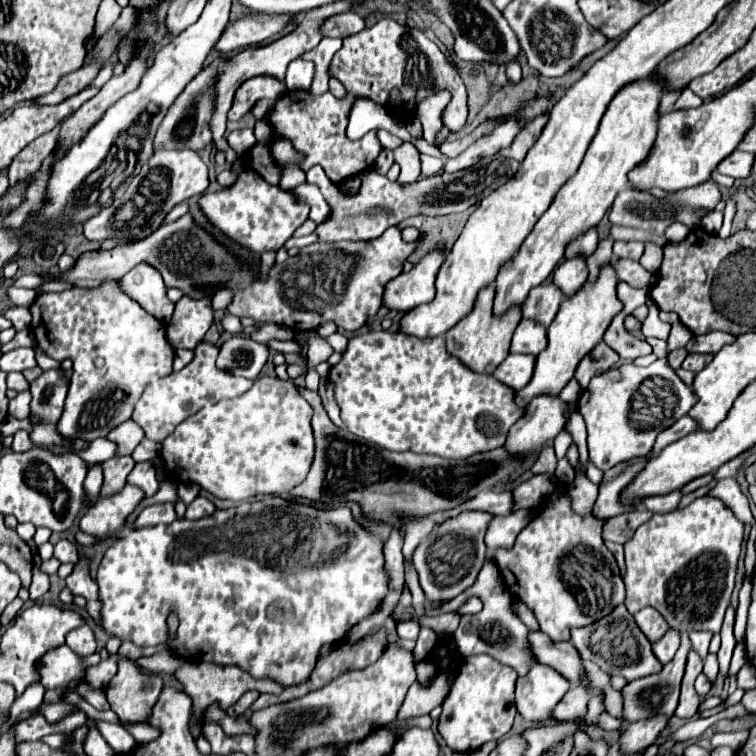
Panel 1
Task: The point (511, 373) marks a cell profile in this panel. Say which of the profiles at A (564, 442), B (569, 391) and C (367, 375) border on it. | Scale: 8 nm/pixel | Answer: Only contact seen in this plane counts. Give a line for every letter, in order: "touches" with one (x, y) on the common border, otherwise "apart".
A: apart
B: apart
C: touches (503, 382)

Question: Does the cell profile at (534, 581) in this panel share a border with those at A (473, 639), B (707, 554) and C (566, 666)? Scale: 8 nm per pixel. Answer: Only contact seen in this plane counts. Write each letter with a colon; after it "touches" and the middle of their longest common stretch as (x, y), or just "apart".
A: touches (502, 581)
B: touches (624, 588)
C: touches (552, 638)

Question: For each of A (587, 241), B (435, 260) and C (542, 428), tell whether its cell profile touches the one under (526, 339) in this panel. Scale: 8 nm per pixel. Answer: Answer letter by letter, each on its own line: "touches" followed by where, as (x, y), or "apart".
A: apart
B: apart
C: apart

